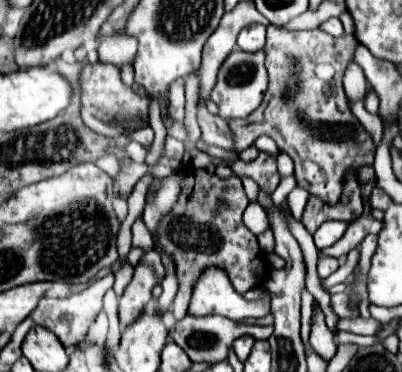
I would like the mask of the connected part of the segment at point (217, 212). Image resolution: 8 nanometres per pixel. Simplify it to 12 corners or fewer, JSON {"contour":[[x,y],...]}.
{"contour":[[206,170],[182,180],[158,228],[174,258],[186,316],[204,270],[224,270],[238,294],[268,266],[242,222],[238,176]]}

